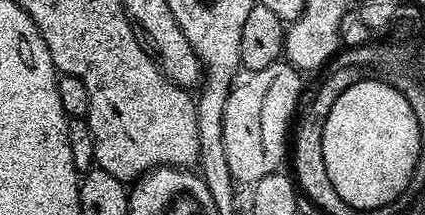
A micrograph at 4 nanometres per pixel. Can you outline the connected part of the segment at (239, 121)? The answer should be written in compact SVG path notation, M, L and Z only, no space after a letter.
M283 59L244 78L232 88L225 103L223 138L225 159L229 159L229 171L236 182L254 183L276 172L288 156L289 130L296 116L295 104L303 93L304 78Z

